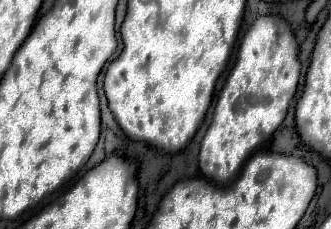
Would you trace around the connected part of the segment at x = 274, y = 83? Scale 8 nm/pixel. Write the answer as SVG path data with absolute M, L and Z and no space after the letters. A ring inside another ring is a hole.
M259 16L241 40L237 62L223 84L211 126L201 142L199 168L209 180L235 180L241 166L255 152L255 148L271 138L271 134L285 120L289 102L297 92L299 74L299 46L289 24L281 16Z

